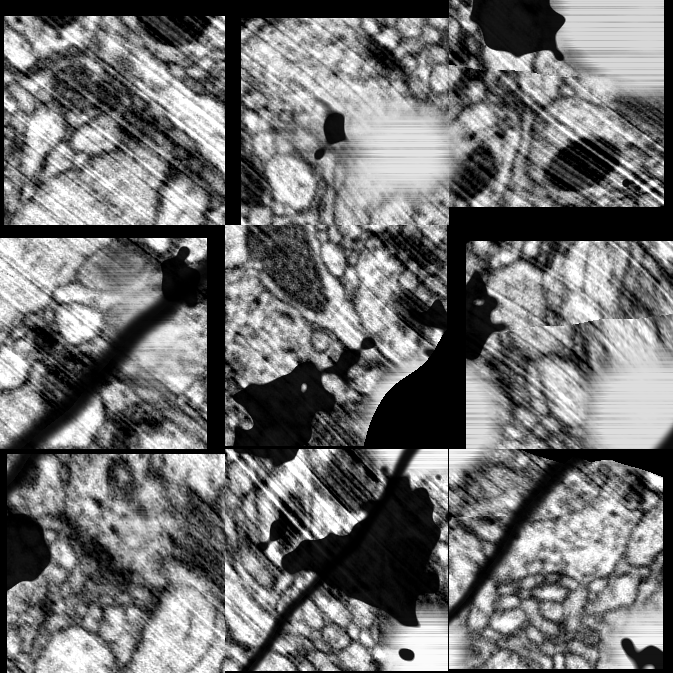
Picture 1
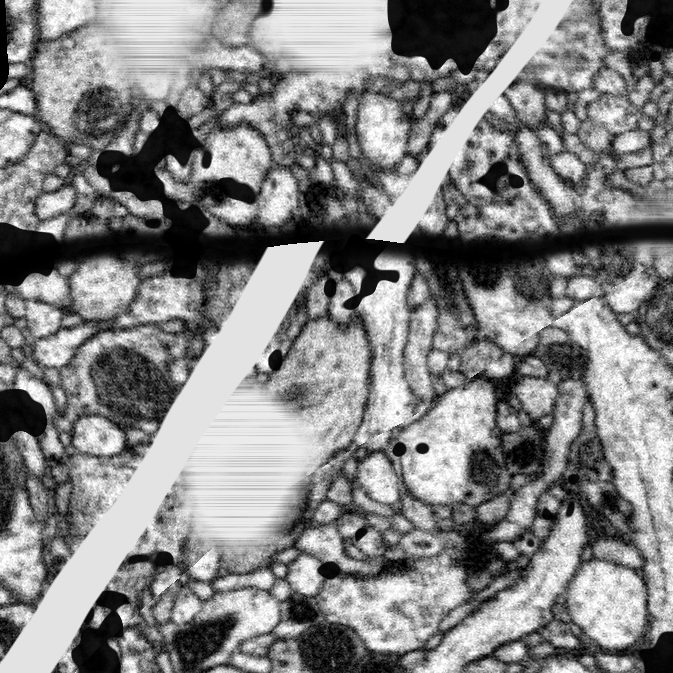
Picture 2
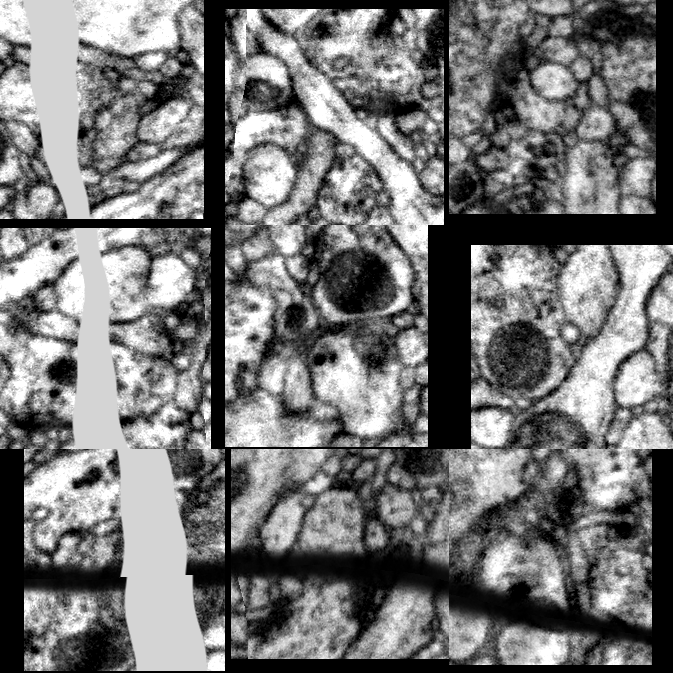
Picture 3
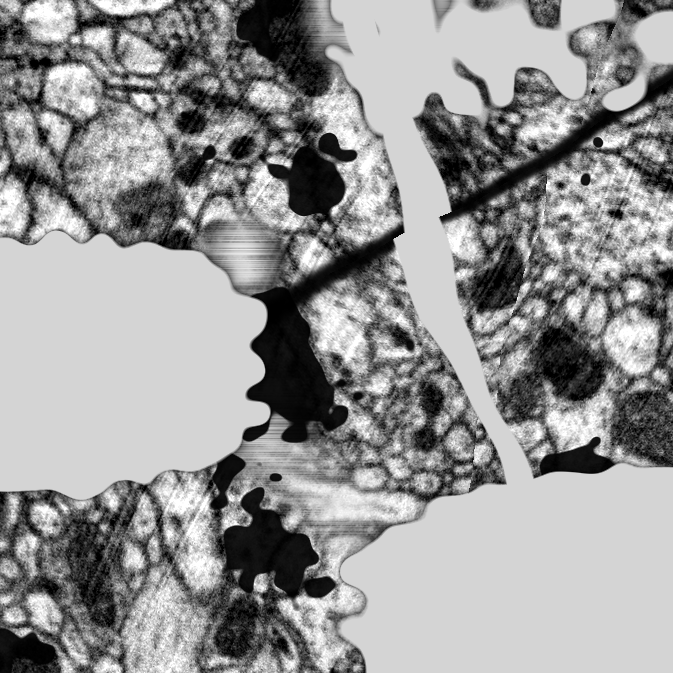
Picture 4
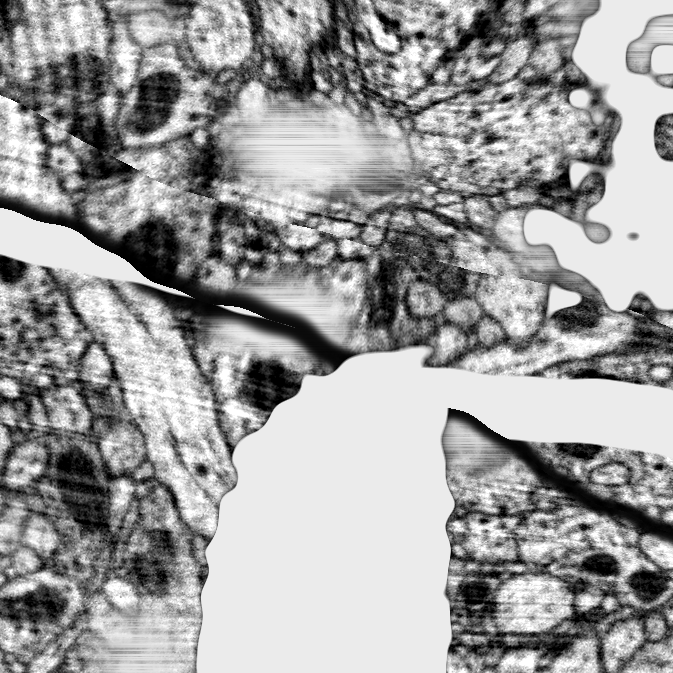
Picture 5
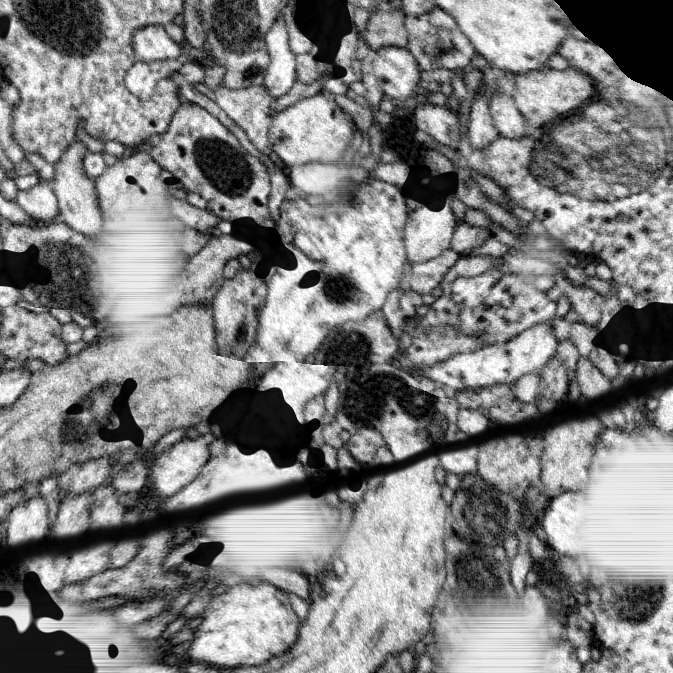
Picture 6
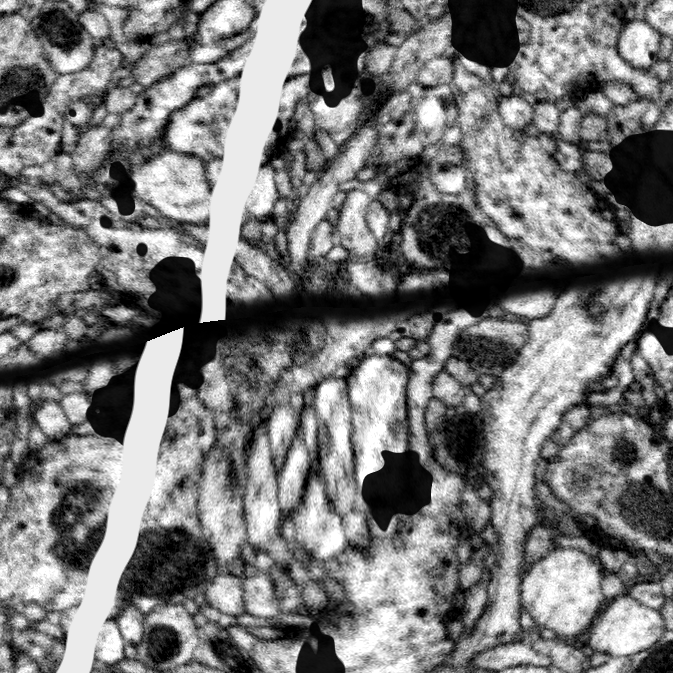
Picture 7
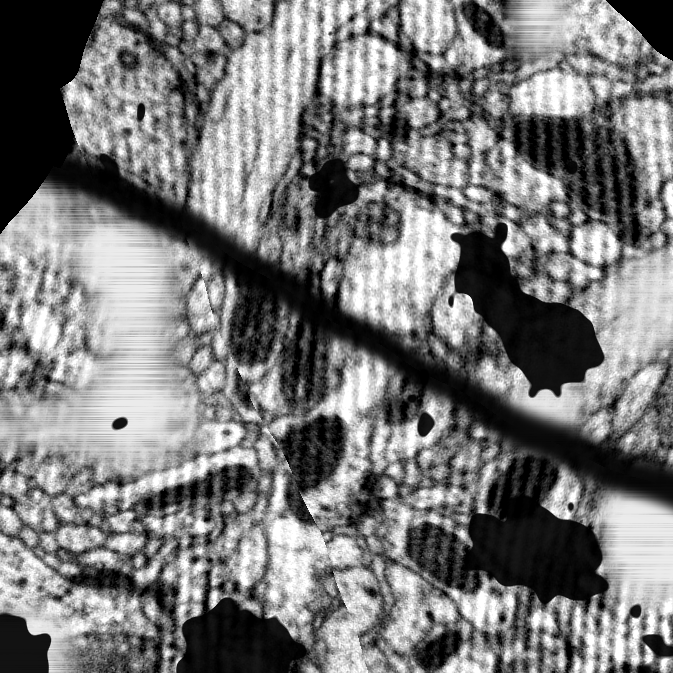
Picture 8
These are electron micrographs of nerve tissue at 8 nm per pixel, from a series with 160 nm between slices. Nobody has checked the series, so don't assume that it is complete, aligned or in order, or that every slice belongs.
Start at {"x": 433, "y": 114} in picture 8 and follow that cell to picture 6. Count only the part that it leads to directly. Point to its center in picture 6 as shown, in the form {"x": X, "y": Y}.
{"x": 136, "y": 576}

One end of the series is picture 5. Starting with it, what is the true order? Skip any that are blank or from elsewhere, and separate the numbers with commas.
5, 4, 1, 8, 6, 2, 3, 7

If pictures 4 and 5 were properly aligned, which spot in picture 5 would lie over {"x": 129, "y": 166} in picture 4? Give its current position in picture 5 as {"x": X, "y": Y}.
{"x": 50, "y": 26}

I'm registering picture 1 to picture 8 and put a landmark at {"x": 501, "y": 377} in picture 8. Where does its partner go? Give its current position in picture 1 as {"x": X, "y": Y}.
{"x": 174, "y": 198}

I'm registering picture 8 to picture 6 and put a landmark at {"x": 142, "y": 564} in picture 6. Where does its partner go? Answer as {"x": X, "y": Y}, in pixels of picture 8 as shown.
{"x": 441, "y": 146}

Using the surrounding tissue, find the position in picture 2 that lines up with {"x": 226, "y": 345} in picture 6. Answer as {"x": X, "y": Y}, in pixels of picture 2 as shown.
{"x": 342, "y": 361}

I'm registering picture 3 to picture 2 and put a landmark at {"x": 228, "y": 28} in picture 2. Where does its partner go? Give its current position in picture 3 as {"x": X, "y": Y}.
{"x": 106, "y": 128}

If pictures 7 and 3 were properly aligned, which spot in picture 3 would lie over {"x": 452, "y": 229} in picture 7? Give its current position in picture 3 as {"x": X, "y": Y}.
{"x": 366, "y": 279}

